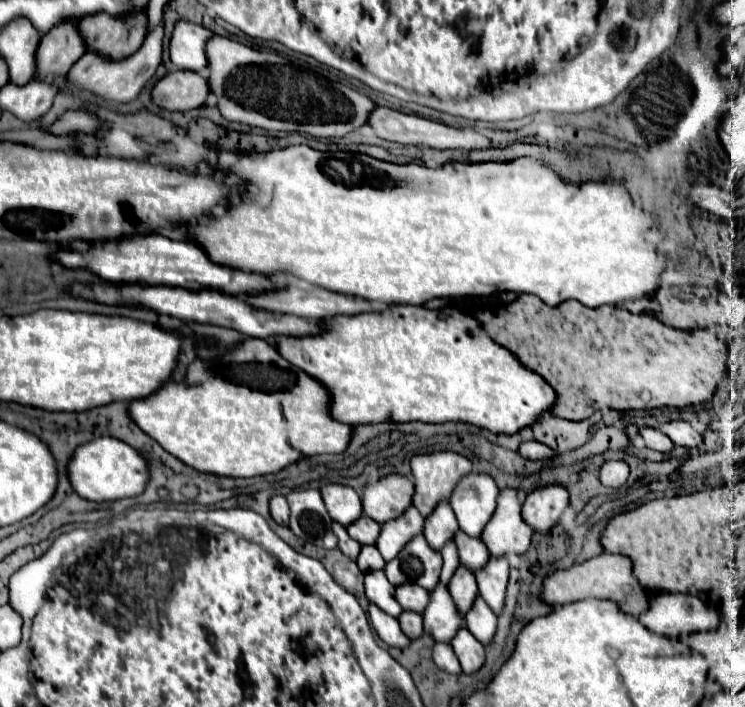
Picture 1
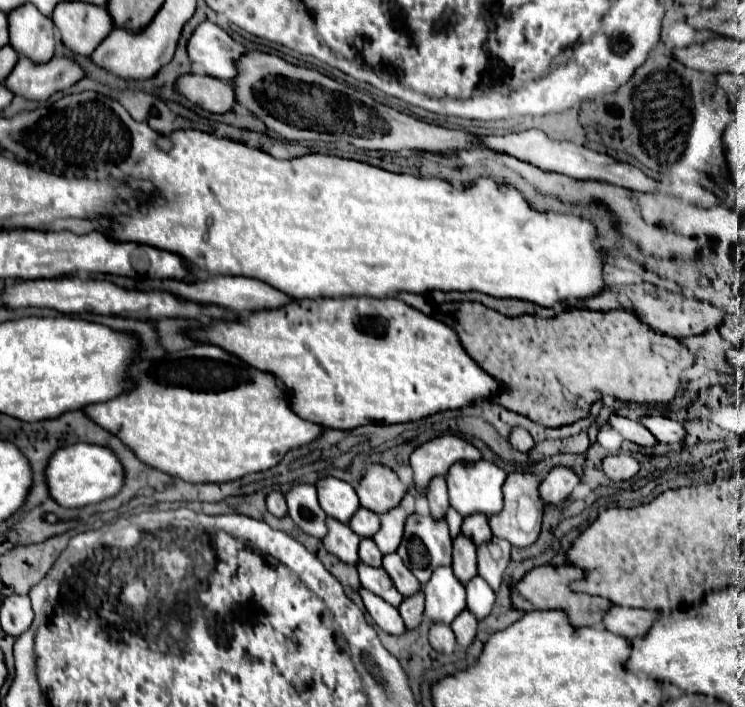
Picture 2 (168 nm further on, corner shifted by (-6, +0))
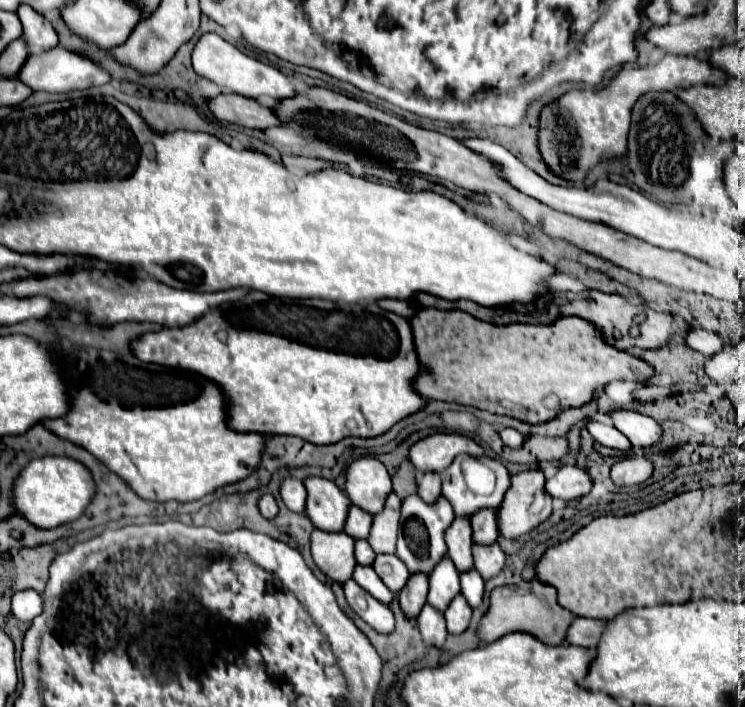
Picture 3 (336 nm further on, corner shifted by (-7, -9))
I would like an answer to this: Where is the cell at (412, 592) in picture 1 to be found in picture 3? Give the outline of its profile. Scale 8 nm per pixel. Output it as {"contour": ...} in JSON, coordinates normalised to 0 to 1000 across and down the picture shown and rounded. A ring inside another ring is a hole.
{"contour":[[[507,784],[499,803],[507,809],[510,820],[532,840],[540,835],[542,823],[548,820],[548,803],[542,801],[542,795],[537,795],[534,786],[529,784]]]}

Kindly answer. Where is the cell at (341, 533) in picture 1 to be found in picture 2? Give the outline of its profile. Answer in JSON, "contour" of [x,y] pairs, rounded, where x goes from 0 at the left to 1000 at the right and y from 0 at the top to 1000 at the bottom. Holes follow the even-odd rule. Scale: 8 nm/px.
{"contour":[[[439,734],[439,760],[434,762],[436,774],[444,777],[447,785],[452,785],[458,793],[463,796],[479,796],[482,793],[482,768],[485,768],[485,760],[477,757],[468,743],[463,740],[455,740],[452,734]]]}

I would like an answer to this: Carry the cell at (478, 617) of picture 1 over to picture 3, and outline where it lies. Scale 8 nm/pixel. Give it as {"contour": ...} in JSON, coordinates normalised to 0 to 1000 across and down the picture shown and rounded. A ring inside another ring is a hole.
{"contour":[[[626,806],[617,812],[617,837],[628,849],[628,854],[644,857],[647,854],[647,840],[650,840],[650,820],[642,812],[642,806]]]}

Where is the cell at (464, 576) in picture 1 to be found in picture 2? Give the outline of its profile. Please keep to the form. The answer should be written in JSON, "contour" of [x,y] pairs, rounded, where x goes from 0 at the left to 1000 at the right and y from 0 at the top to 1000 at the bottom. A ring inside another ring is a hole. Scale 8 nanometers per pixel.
{"contour":[[[616,757],[616,765],[608,765],[608,810],[627,827],[640,813],[640,774]]]}

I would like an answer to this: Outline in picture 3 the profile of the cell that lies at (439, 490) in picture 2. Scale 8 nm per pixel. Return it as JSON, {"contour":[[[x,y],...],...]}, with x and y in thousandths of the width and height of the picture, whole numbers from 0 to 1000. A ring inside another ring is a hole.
{"contour":[[[566,668],[558,673],[558,690],[561,702],[569,710],[585,710],[585,704],[593,699],[591,696],[591,670],[588,668]]]}

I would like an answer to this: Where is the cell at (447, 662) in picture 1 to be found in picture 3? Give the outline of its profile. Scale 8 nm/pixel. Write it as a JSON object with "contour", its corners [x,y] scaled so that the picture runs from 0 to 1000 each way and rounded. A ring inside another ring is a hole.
{"contour":[[[572,851],[572,854],[566,857],[566,863],[564,863],[564,868],[561,868],[558,877],[561,877],[558,883],[561,883],[561,888],[564,888],[566,905],[569,905],[574,914],[593,917],[593,911],[599,908],[599,900],[601,900],[596,868]]]}

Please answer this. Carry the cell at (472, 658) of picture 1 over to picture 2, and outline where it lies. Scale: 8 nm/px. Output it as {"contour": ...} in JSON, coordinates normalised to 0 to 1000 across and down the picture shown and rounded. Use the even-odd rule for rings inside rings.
{"contour":[[[627,861],[605,881],[605,890],[613,901],[613,909],[627,918],[635,912],[638,907],[638,895],[640,895],[640,876],[632,873],[632,867],[627,867]]]}

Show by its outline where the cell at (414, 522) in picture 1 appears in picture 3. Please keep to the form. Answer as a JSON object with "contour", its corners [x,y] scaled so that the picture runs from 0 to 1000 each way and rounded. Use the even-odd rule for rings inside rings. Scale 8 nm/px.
{"contour":[[[521,699],[515,721],[502,730],[494,767],[505,784],[529,784],[532,781],[532,752],[537,741],[537,704]]]}

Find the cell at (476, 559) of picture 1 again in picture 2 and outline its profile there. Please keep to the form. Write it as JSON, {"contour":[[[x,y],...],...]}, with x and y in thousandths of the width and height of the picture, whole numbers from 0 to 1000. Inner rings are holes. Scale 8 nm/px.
{"contour":[[[632,728],[632,731],[627,731],[621,737],[621,757],[630,760],[638,771],[648,771],[648,768],[659,765],[659,760],[662,760],[651,728]]]}

